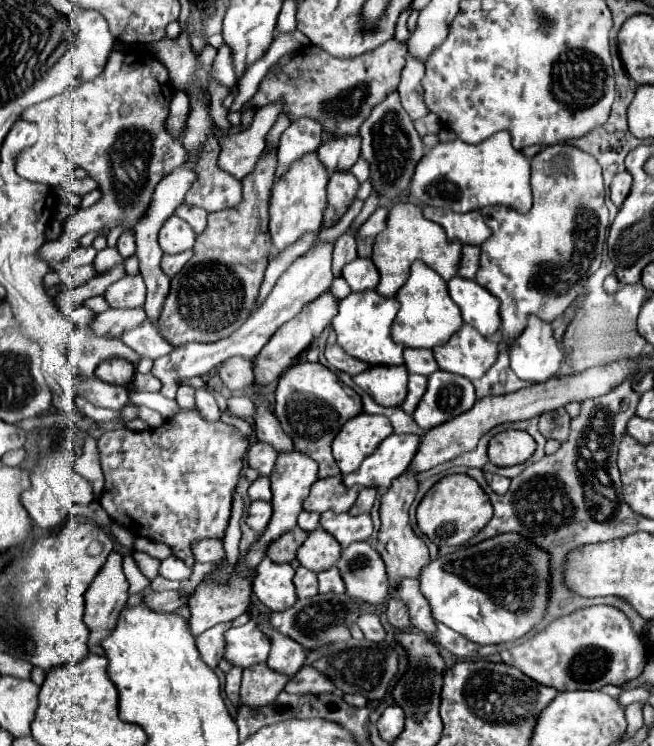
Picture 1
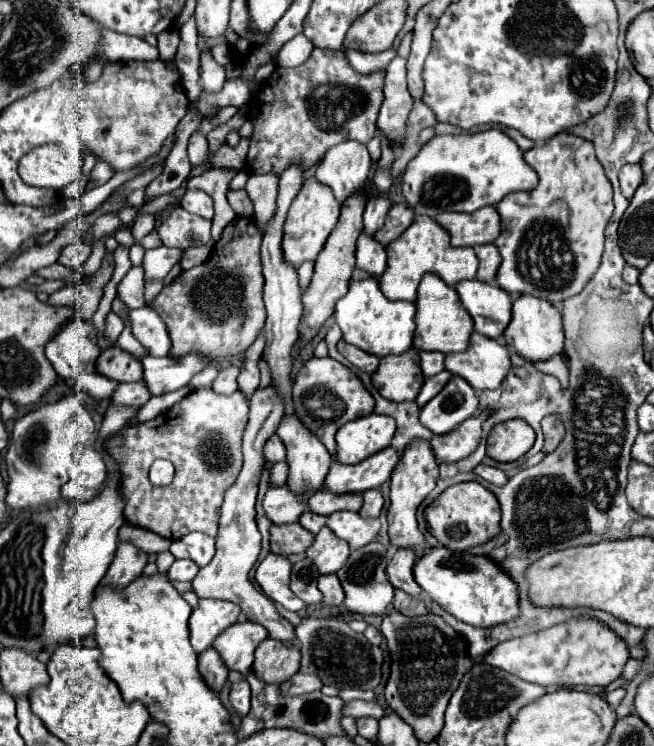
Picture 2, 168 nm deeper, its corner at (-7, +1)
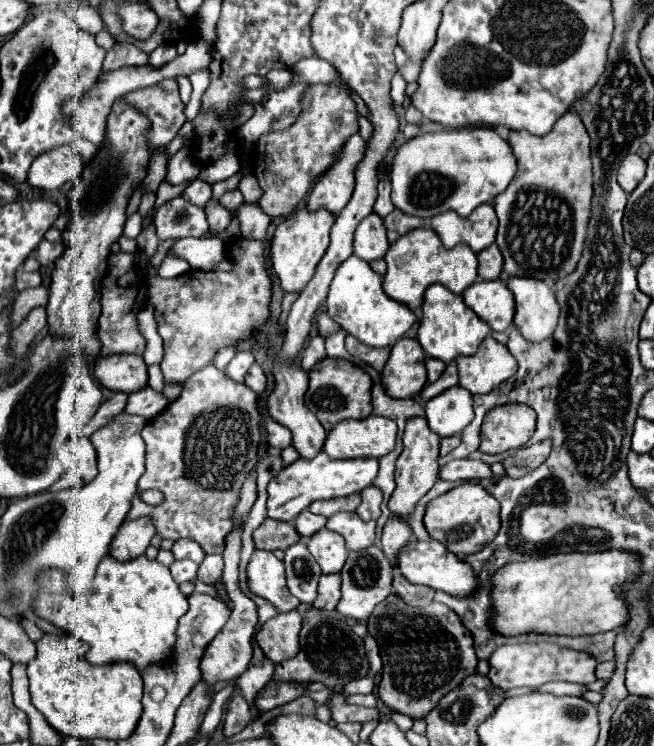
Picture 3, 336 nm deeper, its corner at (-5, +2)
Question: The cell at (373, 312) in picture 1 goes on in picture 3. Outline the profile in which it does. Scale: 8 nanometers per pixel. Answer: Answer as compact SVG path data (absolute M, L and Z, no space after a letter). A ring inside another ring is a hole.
M349 256L337 268L329 288L329 296L327 296L327 314L347 334L355 336L359 342L373 348L393 346L417 322L417 316L413 314L413 310L385 296L385 292L381 290L381 280L383 278L377 272L373 272L365 260L359 260L357 256Z

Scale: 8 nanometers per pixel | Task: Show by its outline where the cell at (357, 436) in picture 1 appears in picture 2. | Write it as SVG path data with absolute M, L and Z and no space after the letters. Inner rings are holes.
M371 413L345 423L337 431L337 461L353 465L391 445L395 421L389 415Z

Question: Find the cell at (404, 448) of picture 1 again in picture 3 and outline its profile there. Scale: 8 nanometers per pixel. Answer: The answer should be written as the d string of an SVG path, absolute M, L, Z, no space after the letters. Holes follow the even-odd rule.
M319 454L311 460L299 458L291 466L283 468L267 486L269 498L267 498L267 510L269 518L291 522L295 520L313 500L327 500L327 498L339 498L339 496L351 496L355 492L361 492L363 488L371 486L375 476L379 472L379 460L377 458L355 458L355 460L331 460L327 454Z

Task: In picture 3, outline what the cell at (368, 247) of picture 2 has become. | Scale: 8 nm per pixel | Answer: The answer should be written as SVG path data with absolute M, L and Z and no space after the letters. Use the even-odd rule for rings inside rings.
M369 214L355 230L353 254L365 262L373 262L383 258L387 248L389 248L389 242L385 236L383 220L379 216Z

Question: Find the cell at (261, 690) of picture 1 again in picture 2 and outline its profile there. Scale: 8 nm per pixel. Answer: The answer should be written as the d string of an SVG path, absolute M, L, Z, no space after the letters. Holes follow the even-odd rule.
M267 637L255 651L253 671L265 683L281 685L299 671L301 653L295 645Z

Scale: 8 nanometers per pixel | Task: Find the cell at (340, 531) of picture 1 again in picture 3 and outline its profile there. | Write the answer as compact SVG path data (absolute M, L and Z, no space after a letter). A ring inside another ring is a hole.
M337 512L327 520L327 528L345 538L347 550L369 548L375 540L375 526L377 522L359 520L355 512Z

